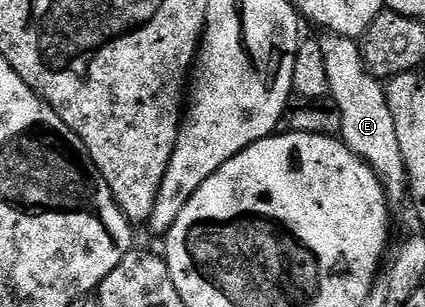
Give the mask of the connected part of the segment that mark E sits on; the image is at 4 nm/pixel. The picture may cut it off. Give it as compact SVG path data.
M327 32L318 41L325 56L325 72L329 75L329 97L341 108L341 141L371 167L388 199L406 199L409 194L407 169L405 160L401 160L401 144L397 144L397 127L393 124L393 112L389 112L384 83L363 67L356 39Z

